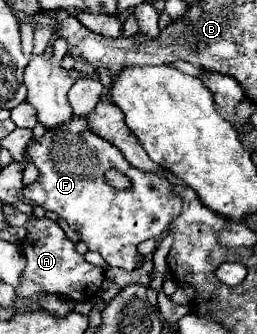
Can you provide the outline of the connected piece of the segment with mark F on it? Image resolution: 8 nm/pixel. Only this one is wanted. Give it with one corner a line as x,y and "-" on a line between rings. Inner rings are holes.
72,119
62,127
46,131
34,147
28,147
28,155
40,171
36,183
24,187
24,199
34,205
54,211
58,217
66,219
68,225
82,235
82,241
90,251
104,257
110,267
132,271
142,261
138,245
146,239
158,237
168,231
172,219
180,213
180,199
172,195
172,183
158,173
142,173
132,167
120,149
88,129
86,119
-
118,169
126,173
132,181
130,191
118,191
106,187
104,171

